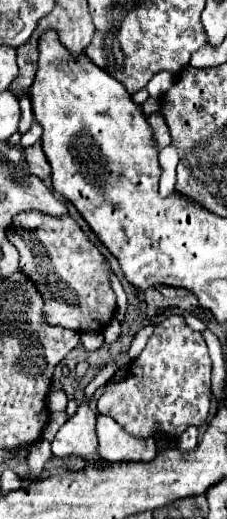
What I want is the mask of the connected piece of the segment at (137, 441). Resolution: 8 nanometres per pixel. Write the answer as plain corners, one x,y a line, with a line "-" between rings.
97,417
99,451
105,461
151,461
157,455
155,439
127,433
113,417

